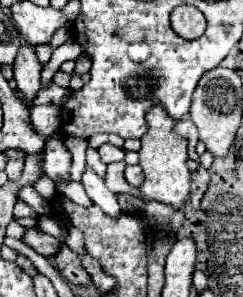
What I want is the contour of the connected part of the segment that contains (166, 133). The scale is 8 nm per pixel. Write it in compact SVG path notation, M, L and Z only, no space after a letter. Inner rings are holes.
M159 106L149 110L147 124L149 124L149 130L141 138L141 150L139 150L139 166L145 172L145 182L139 186L141 198L145 202L155 200L171 208L181 208L189 196L189 174L191 172L185 164L187 162L187 142L173 132L175 122L169 120L165 110L161 110Z

